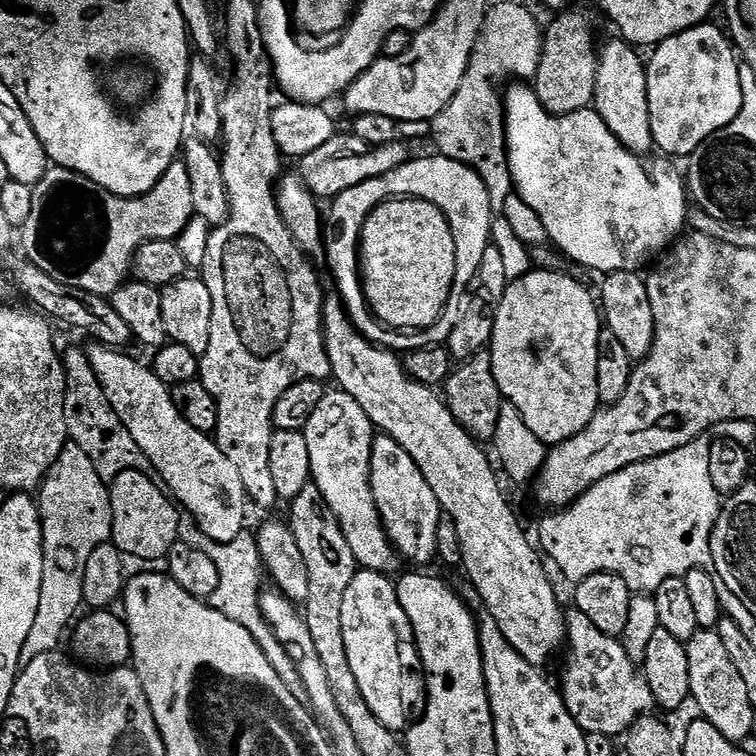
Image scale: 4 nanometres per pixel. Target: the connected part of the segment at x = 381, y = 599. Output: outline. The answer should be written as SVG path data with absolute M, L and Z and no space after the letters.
M357 571L350 586L346 586L346 598L342 598L342 642L346 642L346 658L350 658L350 670L354 670L366 706L370 706L382 726L397 734L403 733L410 724L404 709L404 656L400 653L400 631L407 628L408 619L398 602L395 583L382 572Z

